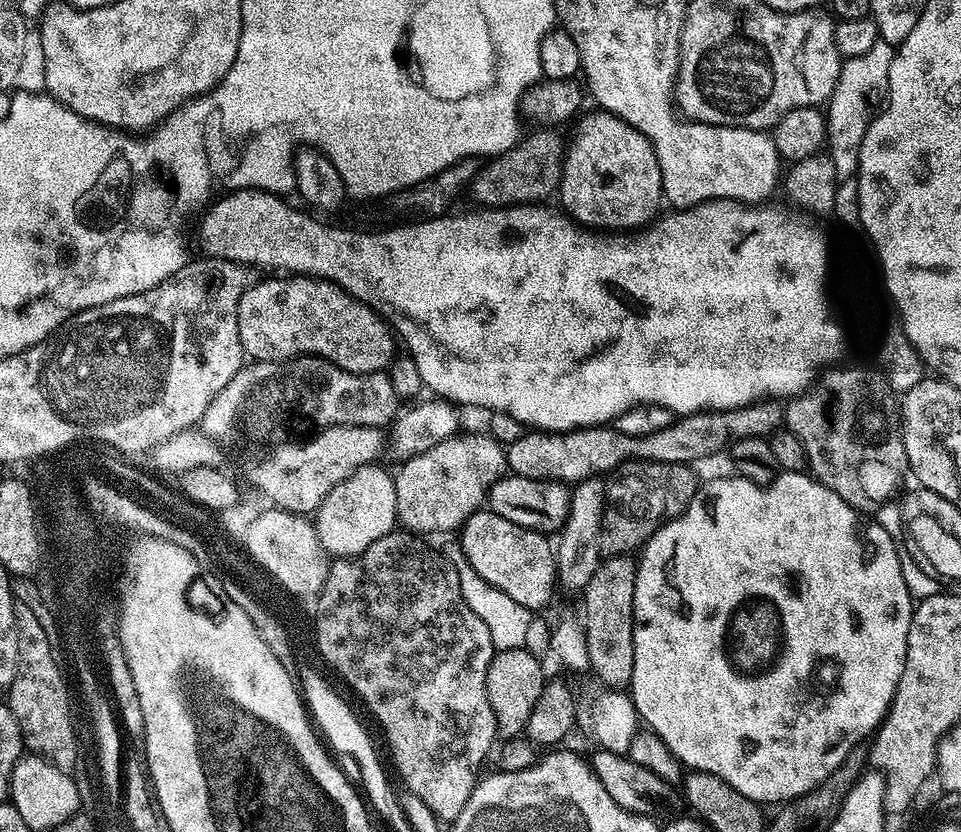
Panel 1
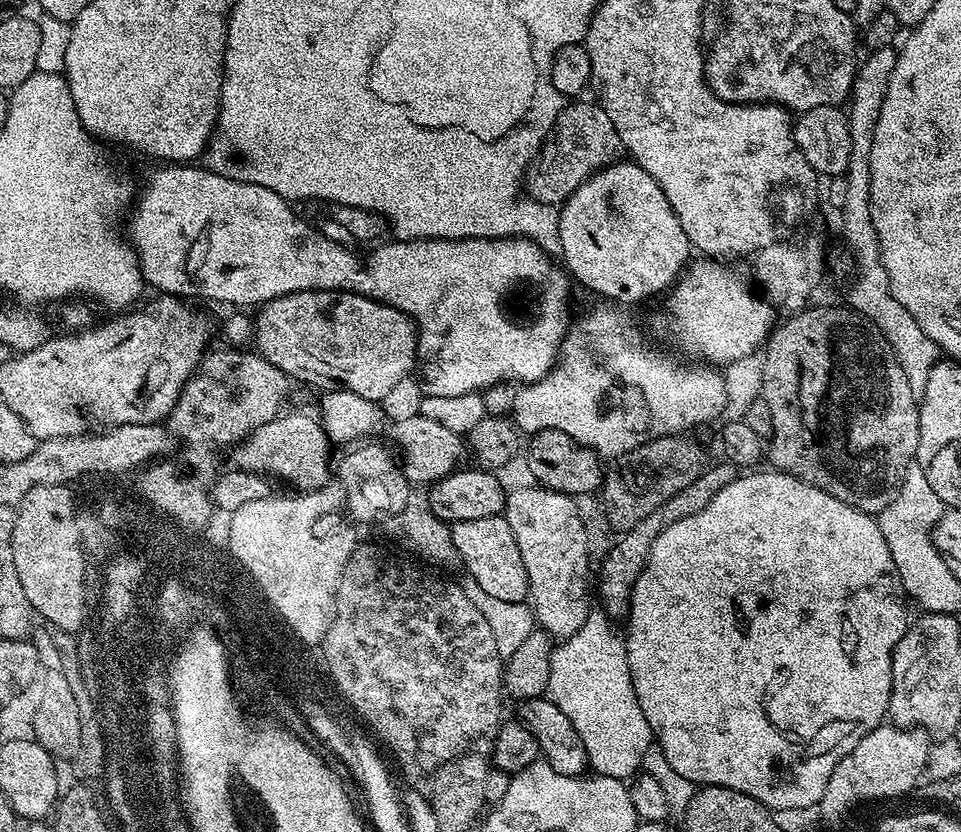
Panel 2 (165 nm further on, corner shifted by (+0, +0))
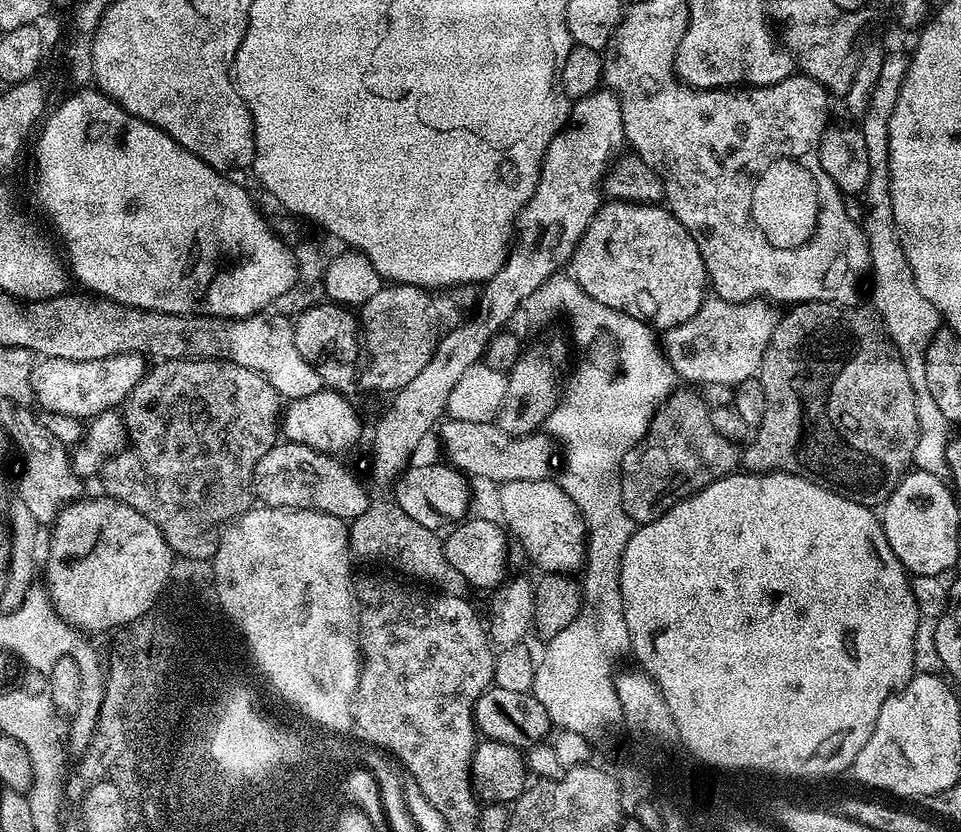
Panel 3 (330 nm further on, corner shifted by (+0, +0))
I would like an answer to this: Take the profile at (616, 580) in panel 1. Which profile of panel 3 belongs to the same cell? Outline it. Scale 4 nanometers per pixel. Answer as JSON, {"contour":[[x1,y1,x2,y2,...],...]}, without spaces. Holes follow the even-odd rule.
{"contour":[[805,302,787,309,788,312,779,317,772,341,768,343,766,354,762,358,762,366,758,379,766,394,766,418,754,430,750,443,743,449,742,464,749,473,788,472,792,476,801,476,804,480,814,482,850,502,865,504,875,509,890,498,890,494,904,479,912,464,914,446,918,446,918,410,914,410,914,386,910,386,910,374,906,374,906,366,900,357,900,351,888,336,884,323,871,307,841,306,831,302]]}

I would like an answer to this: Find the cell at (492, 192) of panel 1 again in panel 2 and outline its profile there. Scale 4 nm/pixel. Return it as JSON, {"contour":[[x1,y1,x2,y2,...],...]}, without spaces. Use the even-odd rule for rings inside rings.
{"contour":[[576,100,565,105,556,119,552,136,525,172,525,192,543,205,563,205,578,186,621,155,622,145,618,130,614,130,614,122,610,122,610,116,599,103,586,101]]}

